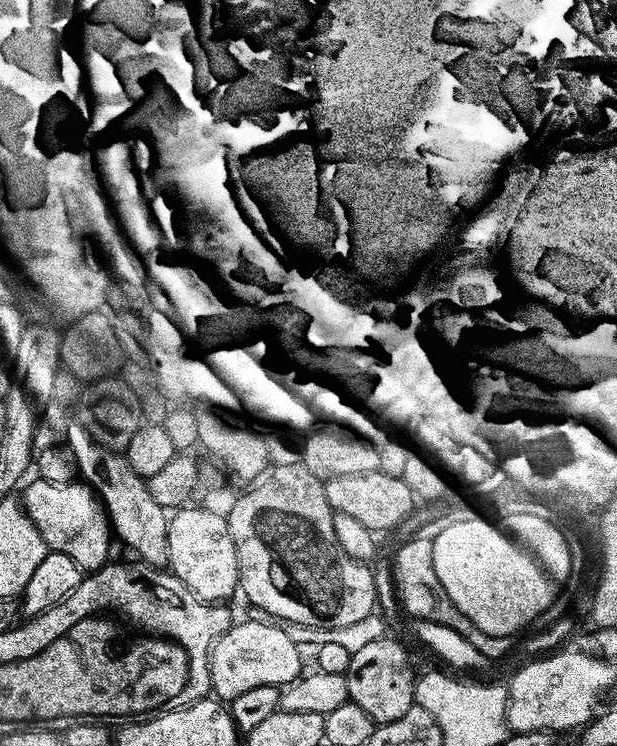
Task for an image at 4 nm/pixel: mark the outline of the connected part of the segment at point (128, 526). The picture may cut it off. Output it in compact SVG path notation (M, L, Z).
M72 422L68 428L68 440L66 440L67 448L74 454L74 462L79 479L87 484L96 494L96 499L104 506L104 513L108 515L108 523L111 531L114 533L115 539L124 543L125 549L129 553L132 552L145 565L151 566L157 570L163 569L168 562L168 521L169 513L162 506L158 506L158 502L154 502L154 498L150 498L150 490L143 478L138 474L134 474L134 470L128 464L127 455L118 452L108 452L104 448L98 446L88 434L86 430L78 422Z

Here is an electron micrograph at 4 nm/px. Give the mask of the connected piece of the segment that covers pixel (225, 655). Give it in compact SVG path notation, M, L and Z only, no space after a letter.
M248 620L245 624L233 623L228 633L216 641L208 654L212 692L221 701L231 702L238 698L238 694L246 694L246 690L287 686L299 680L302 675L300 652L295 642L283 632L283 627L260 620Z

